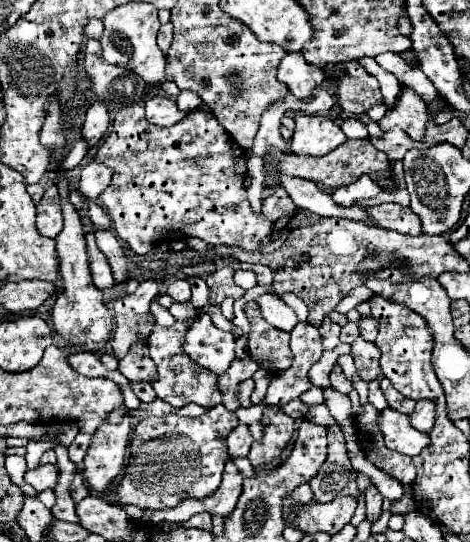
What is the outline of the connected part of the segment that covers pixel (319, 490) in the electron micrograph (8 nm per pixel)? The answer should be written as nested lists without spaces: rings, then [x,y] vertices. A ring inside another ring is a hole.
[[[328,427],[328,457],[318,475],[310,479],[316,503],[328,503],[336,495],[358,497],[356,471],[350,465],[346,441],[340,427]]]

